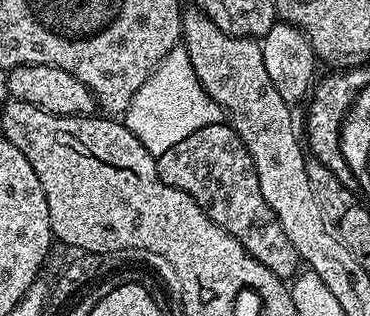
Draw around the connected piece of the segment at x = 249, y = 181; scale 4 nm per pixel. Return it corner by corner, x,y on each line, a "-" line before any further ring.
229,123
206,125
202,129
196,130
195,133
189,134
182,142
176,142
176,146
164,151
156,159
158,173
165,184
184,190
184,194
191,196
206,211
206,216
212,218
212,222
216,222
221,228
228,230
228,234
236,237
244,246
244,250
248,250
248,254
252,254
252,258
256,258
261,264
268,266
268,270
272,270
272,274
290,278
299,271
300,261
296,246
292,246
292,242
288,242
288,234
284,234
284,226
280,226
276,214
270,209
268,202
264,202
264,194
260,194
256,166
244,146
244,142
234,133

